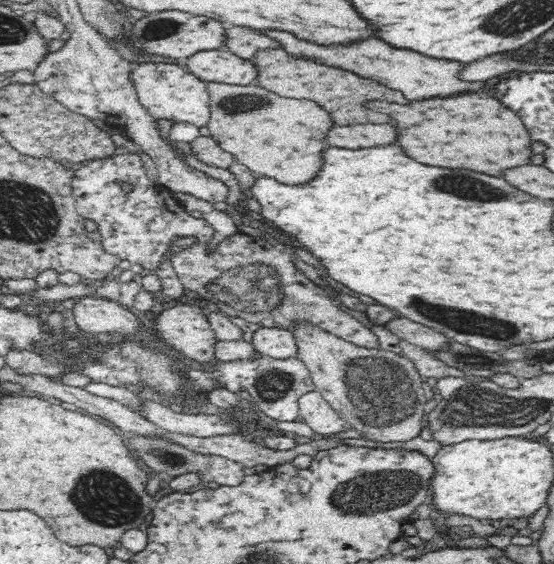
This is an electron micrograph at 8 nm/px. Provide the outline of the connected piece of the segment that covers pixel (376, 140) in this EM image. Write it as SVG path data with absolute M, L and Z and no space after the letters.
M355 124L355 126L333 126L325 140L339 148L369 148L395 142L395 130L391 124Z

